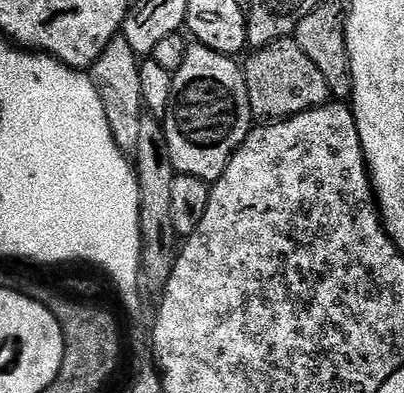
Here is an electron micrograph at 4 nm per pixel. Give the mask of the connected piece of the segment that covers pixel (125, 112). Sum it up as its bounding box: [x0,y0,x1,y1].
[90,35,146,151]

